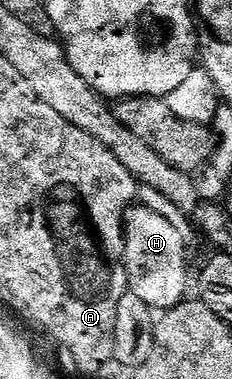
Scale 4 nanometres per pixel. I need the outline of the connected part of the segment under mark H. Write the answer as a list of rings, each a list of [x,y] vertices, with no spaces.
[[[143,204],[134,205],[125,215],[125,271],[129,277],[129,290],[155,312],[170,310],[186,301],[185,285],[189,282],[189,274],[185,271],[185,236],[175,224]]]

